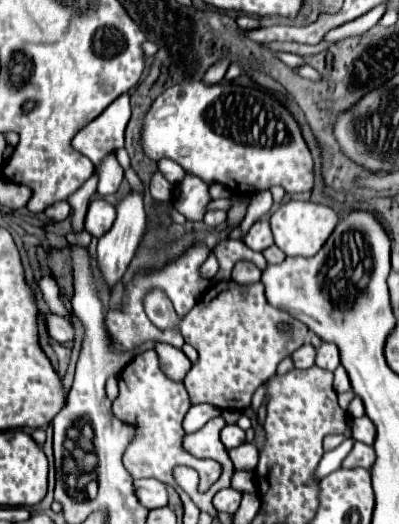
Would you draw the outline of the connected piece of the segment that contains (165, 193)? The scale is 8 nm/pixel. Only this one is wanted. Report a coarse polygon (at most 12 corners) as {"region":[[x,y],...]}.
{"region":[[160,171],[150,181],[156,201],[172,199],[172,185]]}

